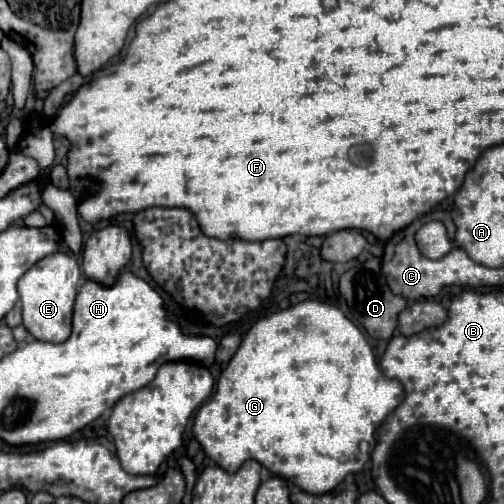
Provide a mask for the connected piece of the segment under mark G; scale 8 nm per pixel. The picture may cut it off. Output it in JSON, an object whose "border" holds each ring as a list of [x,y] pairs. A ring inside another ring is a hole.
{"border":[[[302,301],[286,311],[278,311],[261,317],[250,327],[250,331],[246,333],[246,337],[242,339],[240,349],[236,351],[236,355],[230,359],[230,363],[226,365],[226,369],[220,373],[218,385],[216,385],[216,393],[198,409],[194,421],[196,421],[196,431],[192,427],[194,437],[198,439],[198,443],[202,445],[204,453],[218,465],[222,467],[226,473],[236,473],[236,469],[248,461],[254,459],[260,465],[264,465],[266,469],[270,469],[272,474],[284,477],[286,481],[298,485],[302,491],[306,493],[328,493],[332,491],[348,473],[356,473],[364,467],[364,463],[358,459],[358,451],[360,451],[360,443],[368,443],[368,447],[374,447],[374,431],[382,425],[384,417],[388,417],[388,413],[392,413],[396,409],[396,405],[400,405],[400,401],[404,399],[404,389],[396,379],[386,379],[382,375],[382,371],[378,369],[376,361],[374,361],[374,353],[366,341],[366,337],[362,335],[362,331],[334,305],[326,305],[326,303],[318,303],[318,301]]]}

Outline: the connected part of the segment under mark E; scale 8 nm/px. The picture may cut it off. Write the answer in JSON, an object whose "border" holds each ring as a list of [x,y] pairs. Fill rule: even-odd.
{"border":[[[52,253],[40,259],[32,269],[28,269],[18,281],[18,295],[22,301],[24,327],[34,339],[60,343],[68,339],[72,331],[72,305],[76,299],[76,287],[82,273],[78,263],[66,253]]]}

